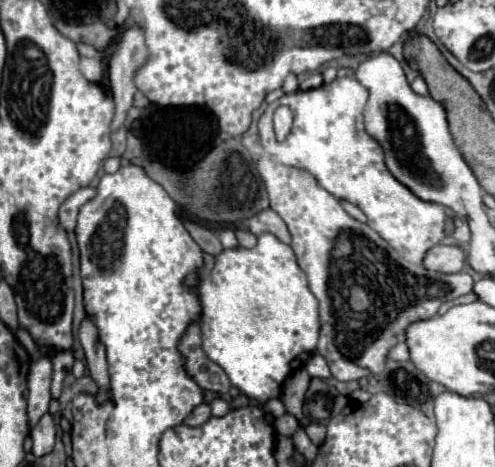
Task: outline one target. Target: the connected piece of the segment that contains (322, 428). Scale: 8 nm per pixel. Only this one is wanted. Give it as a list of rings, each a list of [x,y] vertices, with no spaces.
[[[312,422],[312,424],[306,426],[306,434],[310,436],[310,440],[316,446],[320,446],[324,442],[324,438],[326,438],[326,424],[324,422]]]

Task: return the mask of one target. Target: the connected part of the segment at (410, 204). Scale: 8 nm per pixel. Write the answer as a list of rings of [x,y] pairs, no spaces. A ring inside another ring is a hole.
[[[350,76],[336,78],[332,84],[322,84],[314,90],[286,94],[268,104],[266,112],[260,116],[260,144],[278,164],[310,172],[332,196],[356,204],[368,216],[368,224],[376,228],[392,248],[396,248],[408,262],[420,264],[426,250],[444,238],[446,212],[440,204],[420,200],[386,168],[382,146],[364,128],[362,112],[366,98],[368,90]],[[282,104],[294,112],[294,130],[290,132],[288,142],[278,142],[272,126],[272,114]]]

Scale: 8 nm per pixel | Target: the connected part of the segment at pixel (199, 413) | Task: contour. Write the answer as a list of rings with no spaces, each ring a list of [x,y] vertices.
[[[200,404],[200,406],[188,416],[188,420],[186,420],[184,424],[188,424],[188,426],[200,426],[200,424],[204,424],[208,418],[210,418],[210,406],[208,406],[208,404]]]

